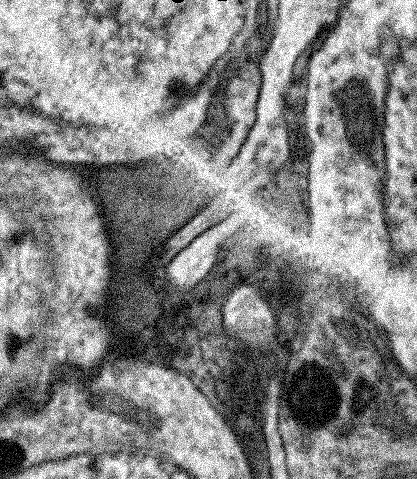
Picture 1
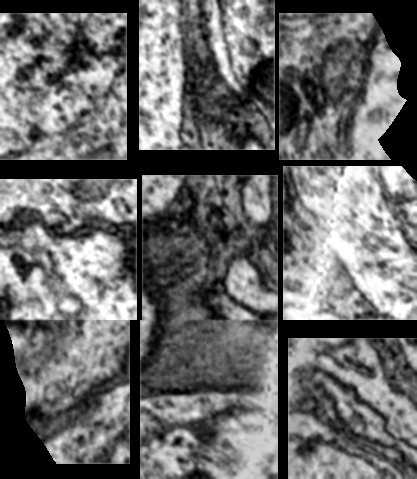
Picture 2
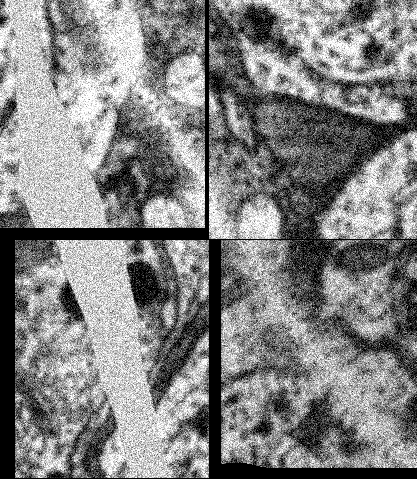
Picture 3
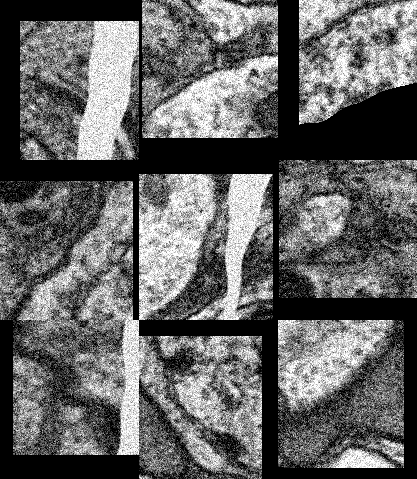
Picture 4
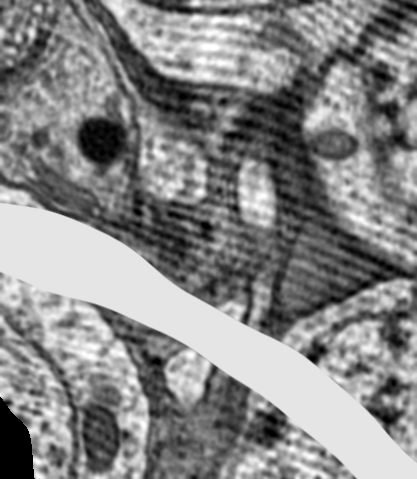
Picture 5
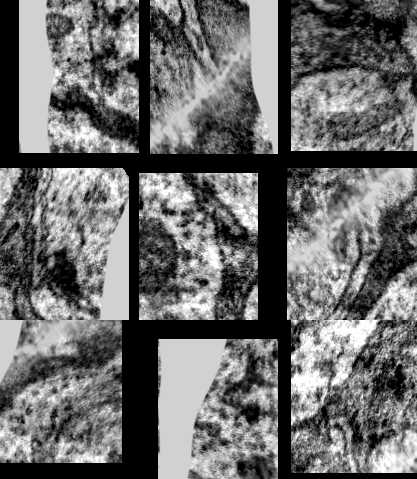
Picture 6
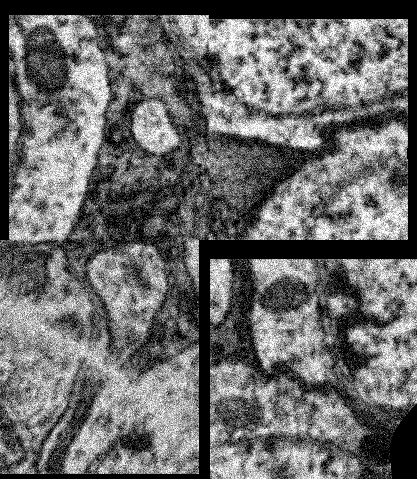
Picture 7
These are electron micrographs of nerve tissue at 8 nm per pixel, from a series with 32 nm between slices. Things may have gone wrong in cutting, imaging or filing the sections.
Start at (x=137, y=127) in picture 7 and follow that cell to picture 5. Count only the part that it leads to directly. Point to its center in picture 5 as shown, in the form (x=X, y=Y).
(x=184, y=373)

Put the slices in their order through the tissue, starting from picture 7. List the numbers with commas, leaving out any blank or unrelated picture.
7, 3, 5, 6, 4, 1, 2

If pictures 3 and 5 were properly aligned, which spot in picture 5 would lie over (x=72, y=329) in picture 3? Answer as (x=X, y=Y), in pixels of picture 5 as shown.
(x=85, y=111)

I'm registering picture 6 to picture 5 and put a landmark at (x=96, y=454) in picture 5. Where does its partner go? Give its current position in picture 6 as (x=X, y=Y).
(x=146, y=236)

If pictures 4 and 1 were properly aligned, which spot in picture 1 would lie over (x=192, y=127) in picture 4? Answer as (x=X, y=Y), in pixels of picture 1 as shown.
(x=349, y=218)

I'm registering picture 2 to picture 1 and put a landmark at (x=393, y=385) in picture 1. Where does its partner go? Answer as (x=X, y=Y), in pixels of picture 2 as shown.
(x=343, y=99)

